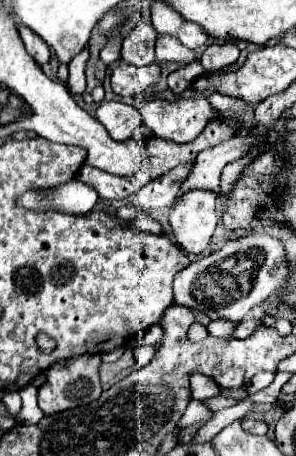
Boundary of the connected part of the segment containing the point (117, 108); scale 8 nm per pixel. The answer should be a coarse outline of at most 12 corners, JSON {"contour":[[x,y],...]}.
{"contour":[[102,102],[96,120],[112,140],[132,138],[140,112],[124,102]]}

